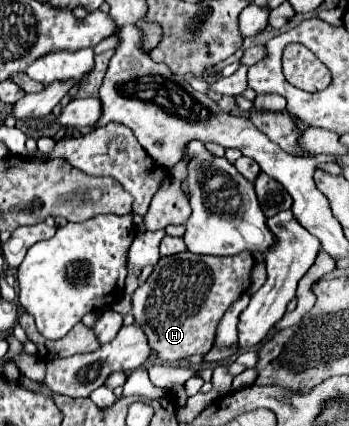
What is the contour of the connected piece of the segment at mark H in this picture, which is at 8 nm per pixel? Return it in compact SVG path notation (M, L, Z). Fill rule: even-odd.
M189 251L161 257L153 273L133 293L135 323L147 335L149 347L165 363L189 355L205 355L215 341L215 331L233 301L249 287L253 255L241 251L231 257L193 255Z

